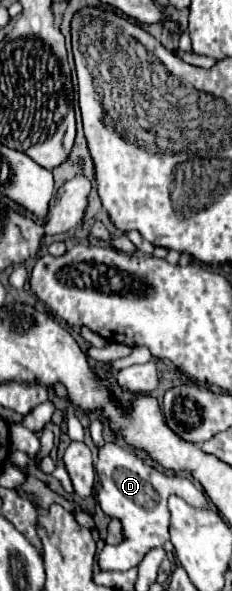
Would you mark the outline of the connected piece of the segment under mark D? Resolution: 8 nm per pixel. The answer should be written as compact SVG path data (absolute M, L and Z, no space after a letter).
M105 442L97 452L97 478L101 484L101 490L97 494L97 502L103 508L107 516L113 516L121 520L125 542L119 546L105 546L97 558L101 570L129 570L141 562L141 558L153 550L163 546L169 540L169 510L167 510L167 498L171 494L177 494L185 498L189 504L203 508L207 504L207 496L193 478L183 474L169 474L161 472L149 464L145 464L135 452L121 448L115 442Z

